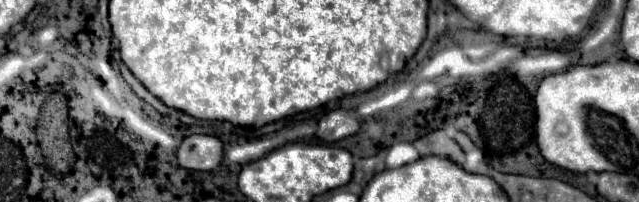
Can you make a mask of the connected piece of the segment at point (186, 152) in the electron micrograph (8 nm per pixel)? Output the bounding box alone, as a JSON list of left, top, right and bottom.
[179,135,223,171]

